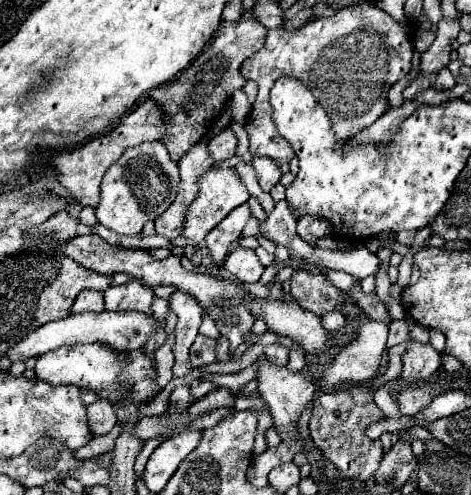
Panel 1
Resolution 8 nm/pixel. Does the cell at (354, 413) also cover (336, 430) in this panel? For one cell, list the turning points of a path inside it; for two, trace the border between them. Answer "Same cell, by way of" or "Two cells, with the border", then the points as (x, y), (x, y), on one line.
Same cell, by way of (347, 424)

